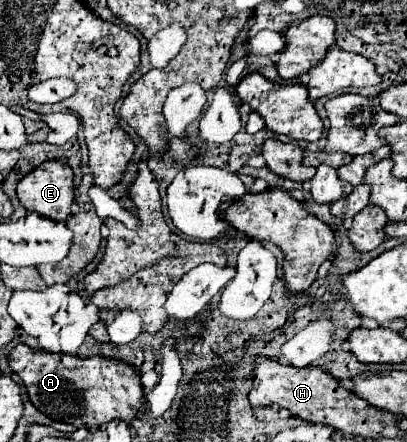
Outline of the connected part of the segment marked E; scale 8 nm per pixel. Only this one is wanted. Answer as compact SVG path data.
M45 162L17 184L17 198L27 212L65 220L73 206L73 172L63 162Z

